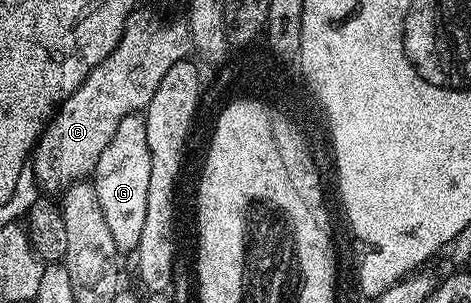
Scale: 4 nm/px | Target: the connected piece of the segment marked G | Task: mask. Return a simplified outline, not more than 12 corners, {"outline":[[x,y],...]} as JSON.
{"outline":[[146,118],[120,119],[92,184],[119,251],[148,208]]}

